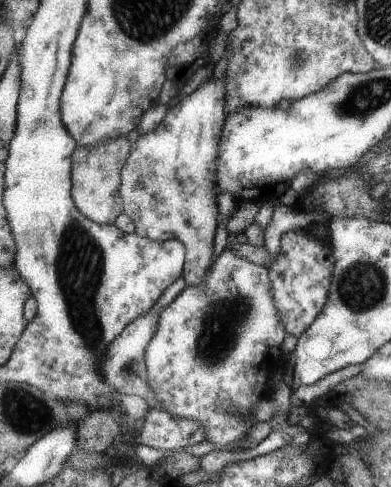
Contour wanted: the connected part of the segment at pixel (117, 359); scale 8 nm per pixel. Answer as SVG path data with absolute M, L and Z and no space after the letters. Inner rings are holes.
M162 310L153 311L144 314L133 321L125 330L110 343L108 355L104 365L98 368L100 376L106 382L112 385L120 394L131 394L131 396L140 396L146 401L150 409L163 409L163 401L159 398L157 391L153 388L152 382L148 376L148 366L146 364L146 350L154 335L160 314Z

